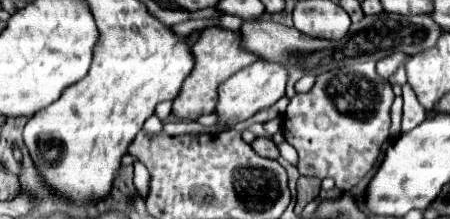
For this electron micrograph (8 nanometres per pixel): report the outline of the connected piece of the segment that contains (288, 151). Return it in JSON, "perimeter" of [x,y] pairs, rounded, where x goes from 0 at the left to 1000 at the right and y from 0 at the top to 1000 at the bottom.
{"perimeter":[[[633,644],[616,662],[616,671],[622,694],[622,712],[642,735],[649,753],[658,758],[658,744],[662,740],[658,685]]]}

